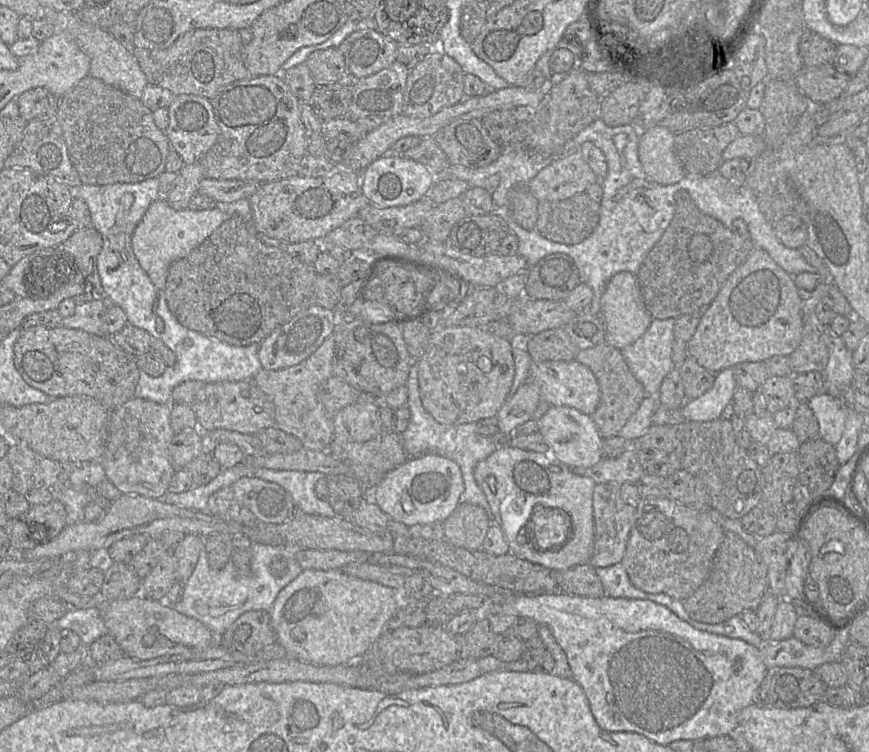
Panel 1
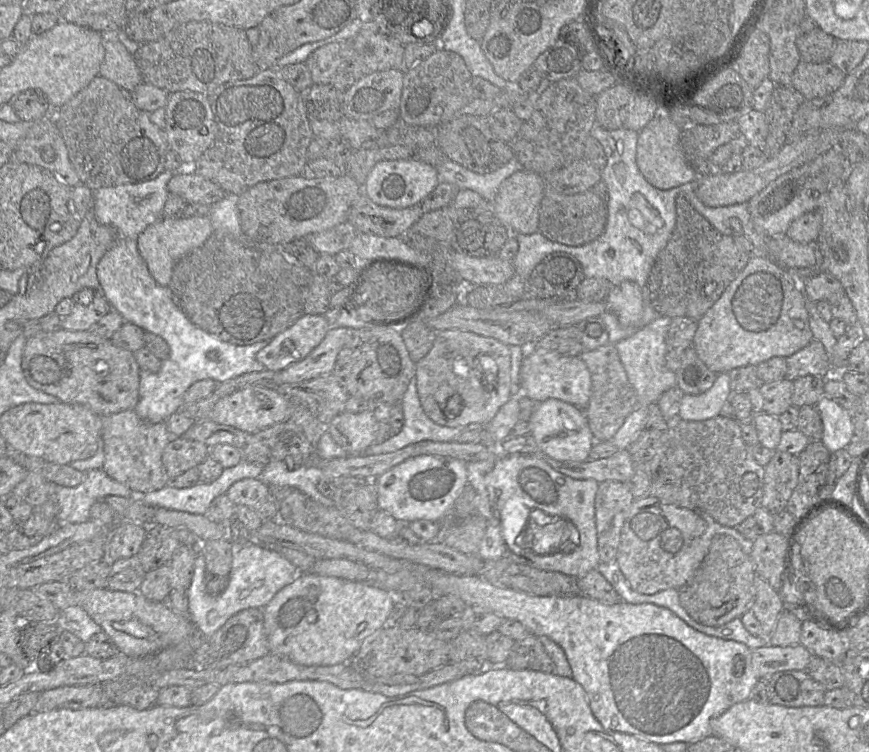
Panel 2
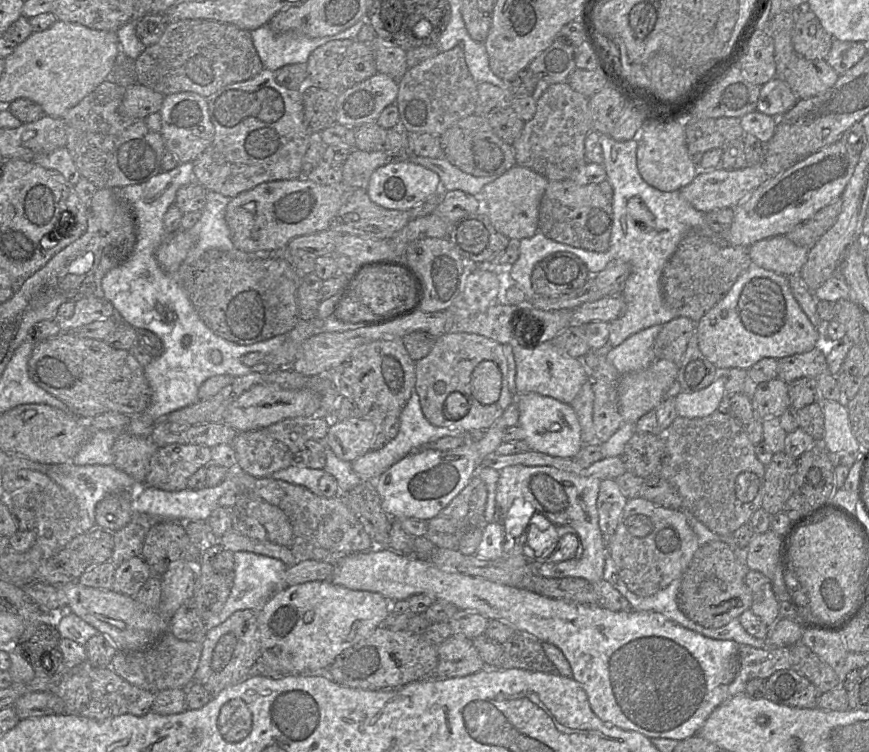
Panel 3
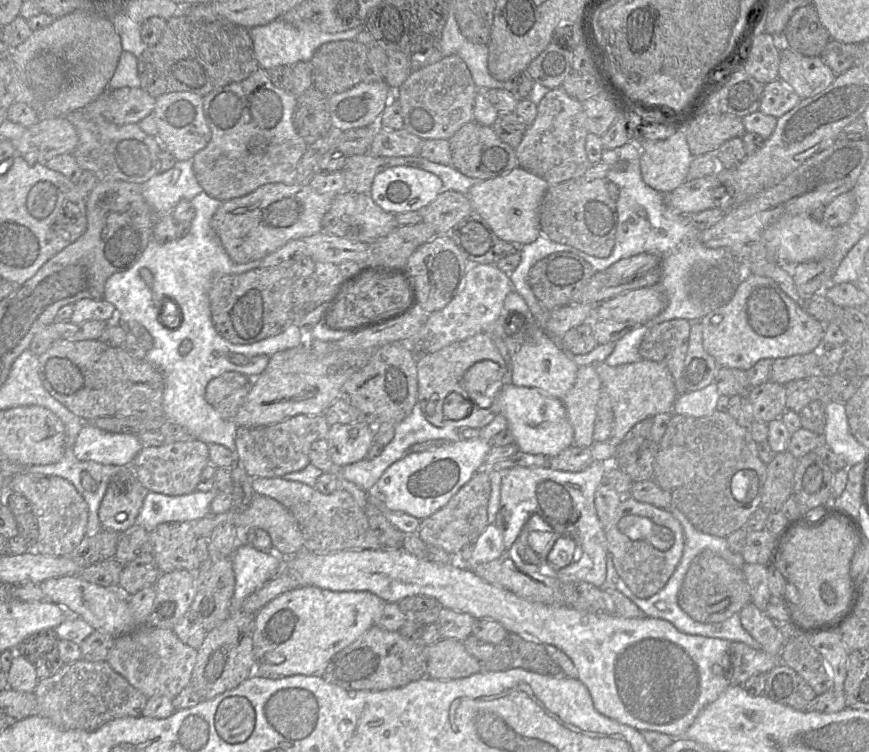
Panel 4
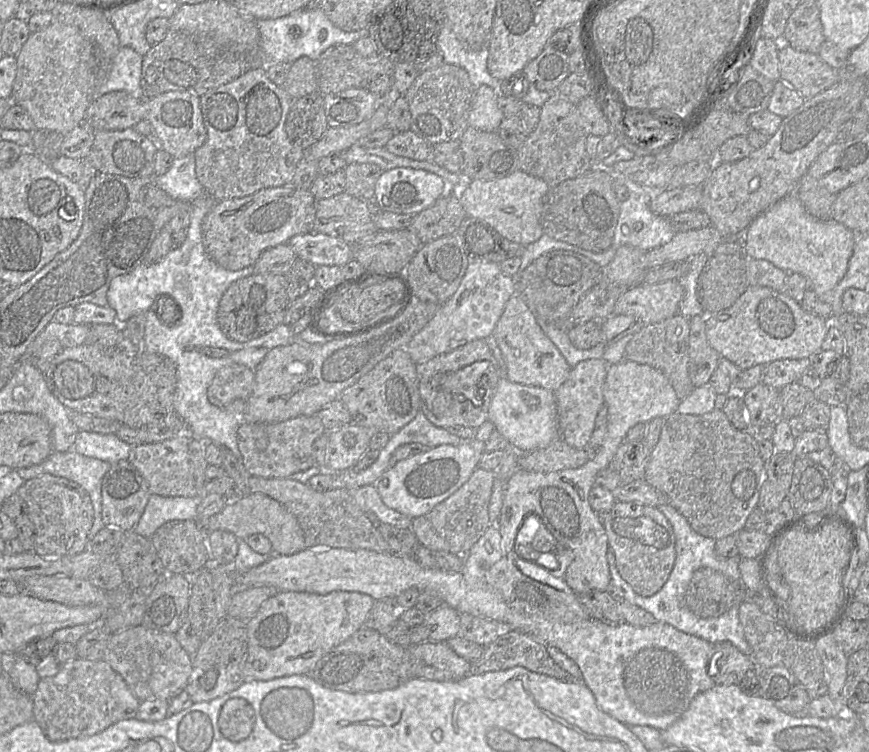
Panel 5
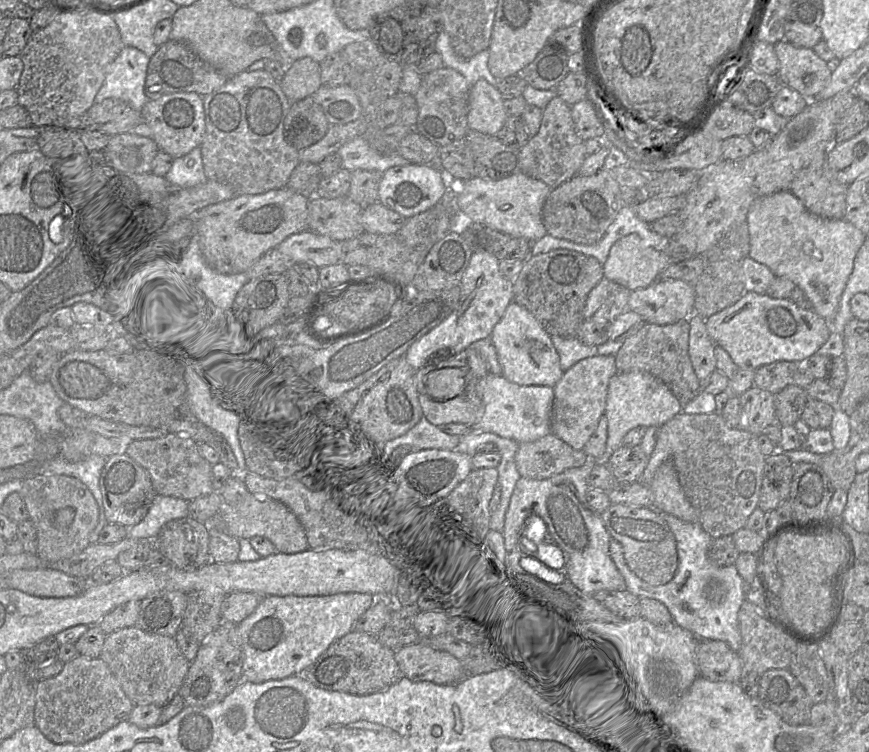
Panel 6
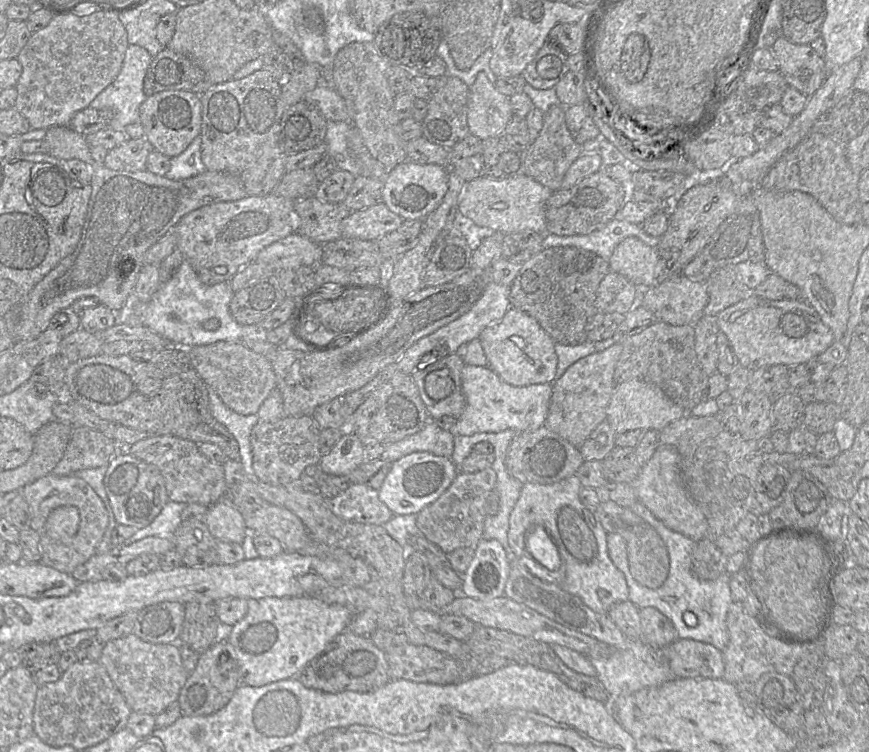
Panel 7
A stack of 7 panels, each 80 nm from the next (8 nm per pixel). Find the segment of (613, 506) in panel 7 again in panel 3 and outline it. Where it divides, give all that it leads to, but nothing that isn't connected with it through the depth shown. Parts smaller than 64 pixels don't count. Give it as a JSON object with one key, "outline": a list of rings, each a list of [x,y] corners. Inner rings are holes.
{"outline":[[[638,497],[638,498],[630,499],[627,501],[624,507],[624,510],[622,512],[622,515],[620,517],[619,524],[616,528],[616,531],[611,537],[611,539],[609,540],[607,547],[608,547],[608,555],[610,555],[613,561],[615,562],[617,571],[620,577],[622,578],[622,580],[624,581],[625,585],[627,586],[627,588],[638,596],[648,597],[648,596],[654,595],[658,591],[667,587],[675,579],[682,578],[683,574],[688,569],[694,557],[694,554],[699,549],[700,544],[698,542],[698,537],[696,533],[693,531],[693,529],[691,528],[691,526],[689,525],[686,515],[683,512],[683,510],[665,508],[665,507],[656,505],[647,499]]]}

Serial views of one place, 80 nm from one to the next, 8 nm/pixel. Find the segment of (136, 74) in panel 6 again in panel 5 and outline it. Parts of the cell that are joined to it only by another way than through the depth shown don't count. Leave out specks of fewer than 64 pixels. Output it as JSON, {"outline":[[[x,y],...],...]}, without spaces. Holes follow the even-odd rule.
{"outline":[[[121,47],[115,56],[110,72],[103,84],[99,84],[96,96],[125,91],[137,99],[144,99],[141,89],[143,56],[129,47]]]}

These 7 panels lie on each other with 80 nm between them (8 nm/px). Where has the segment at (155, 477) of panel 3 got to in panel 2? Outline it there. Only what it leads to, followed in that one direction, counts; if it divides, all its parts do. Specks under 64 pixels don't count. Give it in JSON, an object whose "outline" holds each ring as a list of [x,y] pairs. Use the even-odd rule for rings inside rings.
{"outline":[[[171,436],[163,451],[162,462],[170,480],[196,468],[209,456],[210,449],[199,441]]]}

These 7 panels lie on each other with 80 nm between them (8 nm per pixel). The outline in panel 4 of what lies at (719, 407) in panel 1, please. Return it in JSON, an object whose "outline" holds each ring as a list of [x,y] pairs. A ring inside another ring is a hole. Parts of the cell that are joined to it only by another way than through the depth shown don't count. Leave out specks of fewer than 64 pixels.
{"outline":[[[712,382],[697,391],[687,391],[678,395],[673,405],[673,413],[694,417],[704,417],[716,409],[720,393]]]}

